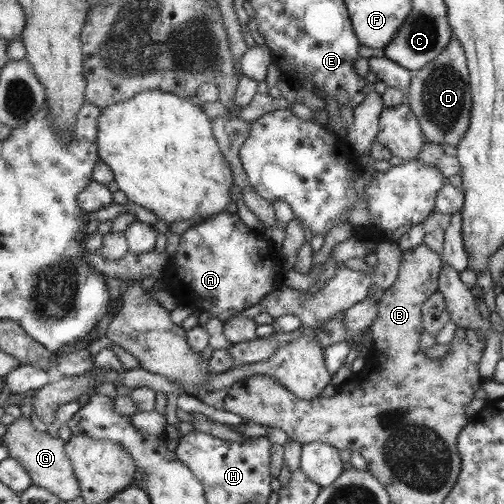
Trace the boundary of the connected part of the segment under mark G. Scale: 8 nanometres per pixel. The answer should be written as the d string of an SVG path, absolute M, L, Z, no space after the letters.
M21 416L21 419L8 421L2 443L9 447L9 457L18 459L29 472L33 485L47 489L63 502L71 502L75 498L82 497L82 487L78 476L75 475L73 463L63 440L51 437L46 431L35 431L31 420Z

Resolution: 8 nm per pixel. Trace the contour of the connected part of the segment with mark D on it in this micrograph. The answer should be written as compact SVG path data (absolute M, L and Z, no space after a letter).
M454 36L450 39L450 44L434 61L412 72L408 93L401 103L413 111L415 119L421 124L422 135L429 142L457 146L470 128L472 101L466 56L458 40Z

